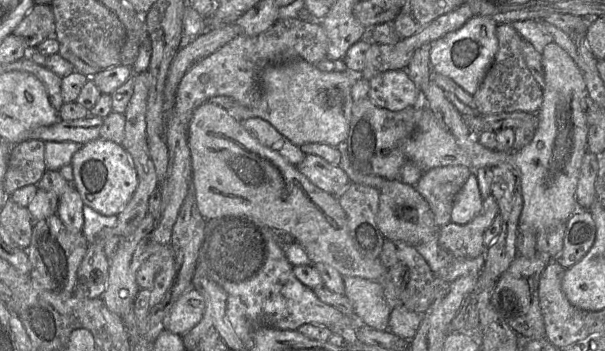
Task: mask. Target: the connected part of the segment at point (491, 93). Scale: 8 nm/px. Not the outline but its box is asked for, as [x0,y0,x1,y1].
[473,24,542,115]

